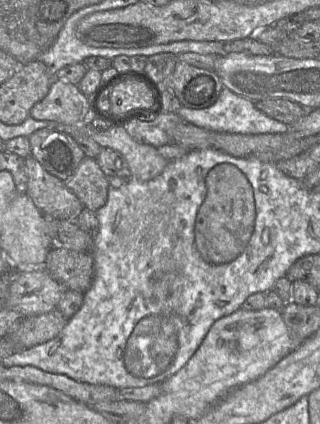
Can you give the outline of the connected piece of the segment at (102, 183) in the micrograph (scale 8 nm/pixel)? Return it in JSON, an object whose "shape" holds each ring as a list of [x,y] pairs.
{"shape":[[[84,157],[73,175],[64,183],[83,206],[93,212],[107,202],[108,176],[103,173],[94,158]]]}

